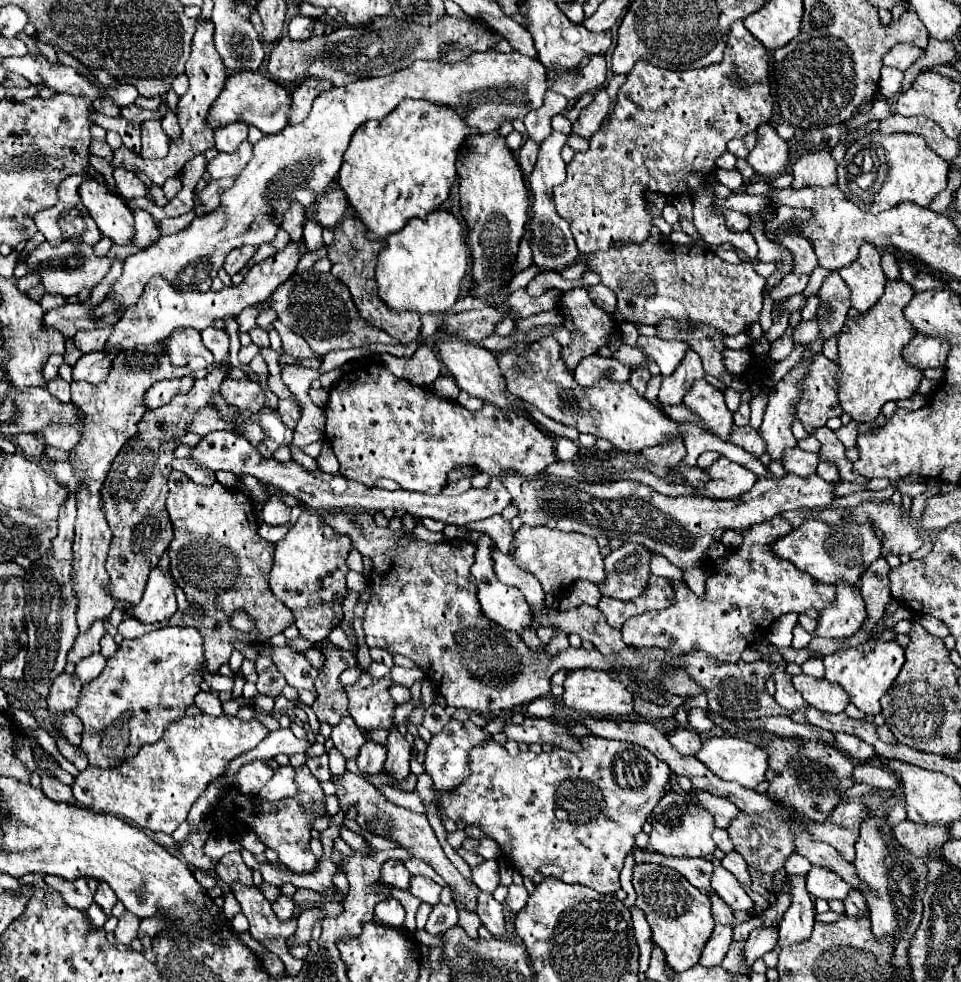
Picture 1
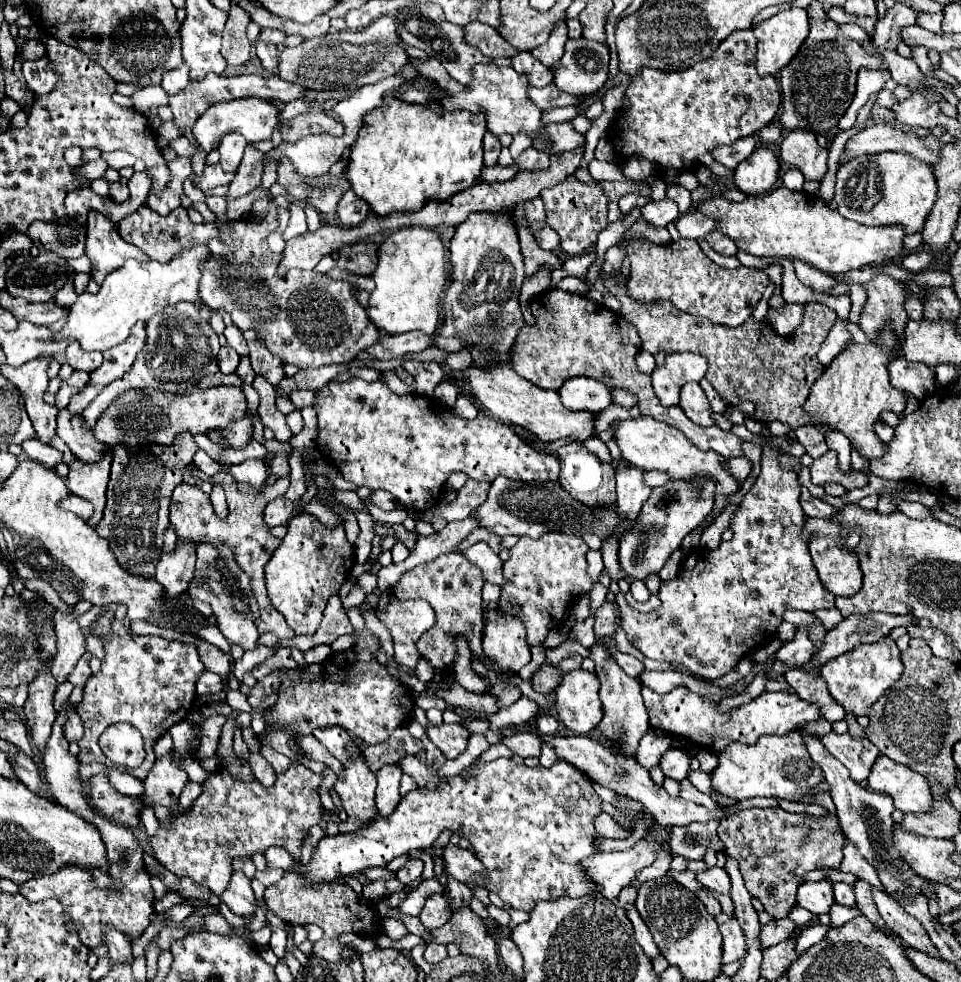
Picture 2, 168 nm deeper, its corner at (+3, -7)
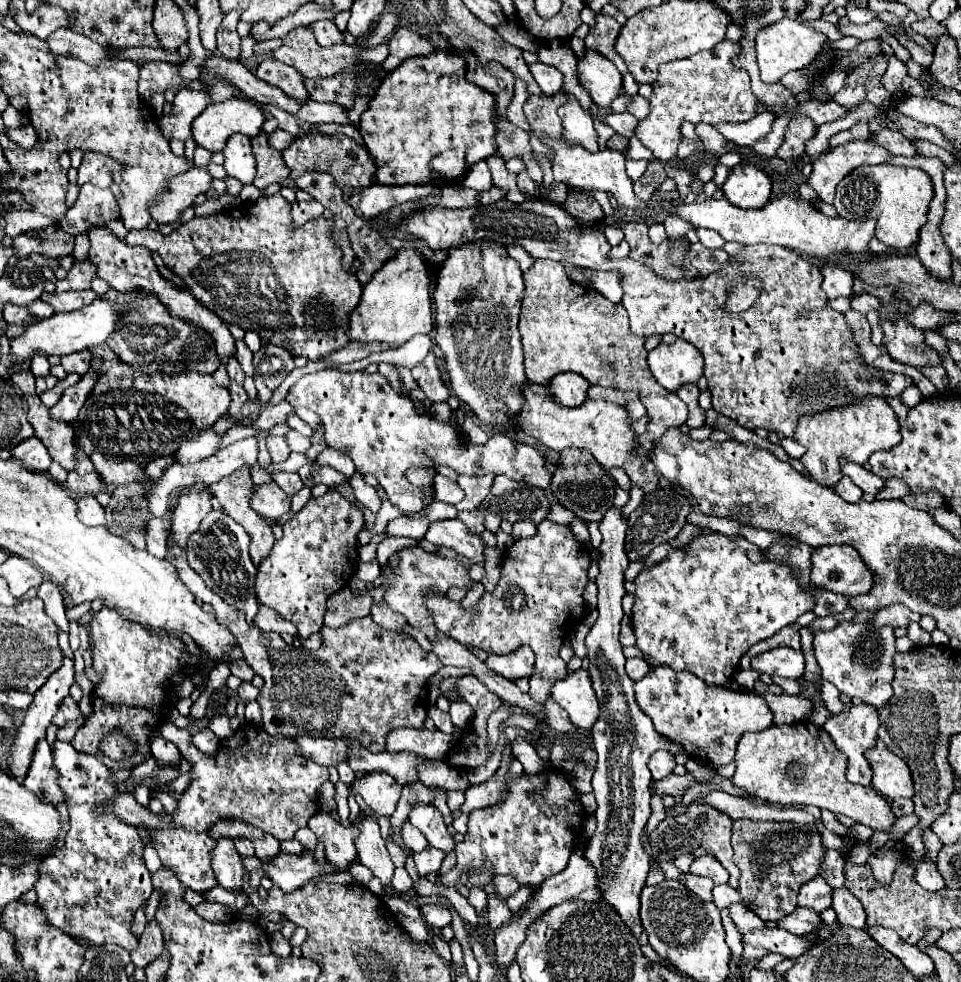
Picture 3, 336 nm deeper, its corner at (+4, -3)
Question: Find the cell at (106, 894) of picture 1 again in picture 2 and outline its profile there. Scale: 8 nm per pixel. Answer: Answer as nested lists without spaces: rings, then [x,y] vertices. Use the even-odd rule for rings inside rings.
[[[107,926],[107,946],[109,946],[109,962],[119,964],[119,962],[133,962],[133,954],[131,954],[131,944],[127,944],[123,938],[123,934],[119,934],[113,926]]]

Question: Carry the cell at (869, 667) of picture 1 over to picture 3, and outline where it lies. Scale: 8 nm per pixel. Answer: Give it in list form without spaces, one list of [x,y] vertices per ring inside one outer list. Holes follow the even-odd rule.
[[[838,622],[834,630],[816,632],[814,634],[814,654],[818,666],[822,670],[822,678],[832,682],[842,694],[848,698],[860,698],[866,704],[876,708],[884,706],[892,694],[892,678],[894,678],[894,630],[884,626],[880,630],[872,628],[868,622],[852,624]]]

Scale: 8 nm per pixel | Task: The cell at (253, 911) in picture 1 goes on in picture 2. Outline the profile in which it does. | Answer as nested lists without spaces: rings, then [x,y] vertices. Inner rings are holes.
[[[241,870],[233,872],[227,890],[221,894],[221,900],[237,916],[251,916],[255,912],[255,908],[257,908],[255,894],[251,890],[251,880]]]

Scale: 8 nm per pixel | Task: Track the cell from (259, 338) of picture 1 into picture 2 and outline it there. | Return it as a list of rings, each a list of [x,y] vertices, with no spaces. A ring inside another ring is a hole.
[[[259,340],[249,342],[249,350],[251,350],[249,360],[251,360],[251,368],[255,370],[255,374],[263,376],[269,384],[277,386],[277,382],[285,376],[283,362],[277,356],[273,356]]]

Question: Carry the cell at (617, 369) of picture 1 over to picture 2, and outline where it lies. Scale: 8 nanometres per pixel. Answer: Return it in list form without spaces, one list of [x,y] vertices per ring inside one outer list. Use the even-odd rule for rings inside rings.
[[[569,378],[561,390],[561,400],[571,410],[595,410],[601,412],[611,404],[611,388],[593,378]]]

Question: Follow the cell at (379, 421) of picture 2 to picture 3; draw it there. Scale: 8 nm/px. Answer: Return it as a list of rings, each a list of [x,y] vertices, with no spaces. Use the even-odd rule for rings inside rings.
[[[320,370],[320,372],[300,378],[288,390],[286,400],[292,406],[306,406],[306,408],[314,410],[322,420],[326,444],[330,448],[338,448],[338,450],[346,452],[352,458],[352,462],[356,464],[356,470],[360,474],[374,474],[378,484],[386,490],[388,500],[394,506],[398,506],[404,514],[422,510],[424,498],[426,498],[422,488],[418,488],[406,480],[406,470],[412,466],[418,466],[418,468],[422,466],[430,472],[436,472],[436,468],[440,468],[440,466],[448,466],[448,468],[456,470],[458,474],[468,474],[468,476],[504,474],[508,478],[514,478],[516,482],[526,482],[526,484],[540,486],[540,488],[548,488],[550,480],[552,480],[552,472],[548,472],[548,468],[546,468],[546,458],[536,448],[532,448],[528,444],[514,442],[506,434],[494,434],[488,438],[486,444],[474,444],[464,438],[464,432],[460,430],[460,426],[450,424],[450,422],[440,422],[432,414],[422,414],[414,406],[410,396],[394,390],[390,386],[390,382],[378,372],[376,374],[364,374],[364,372],[344,374],[340,370]]]

